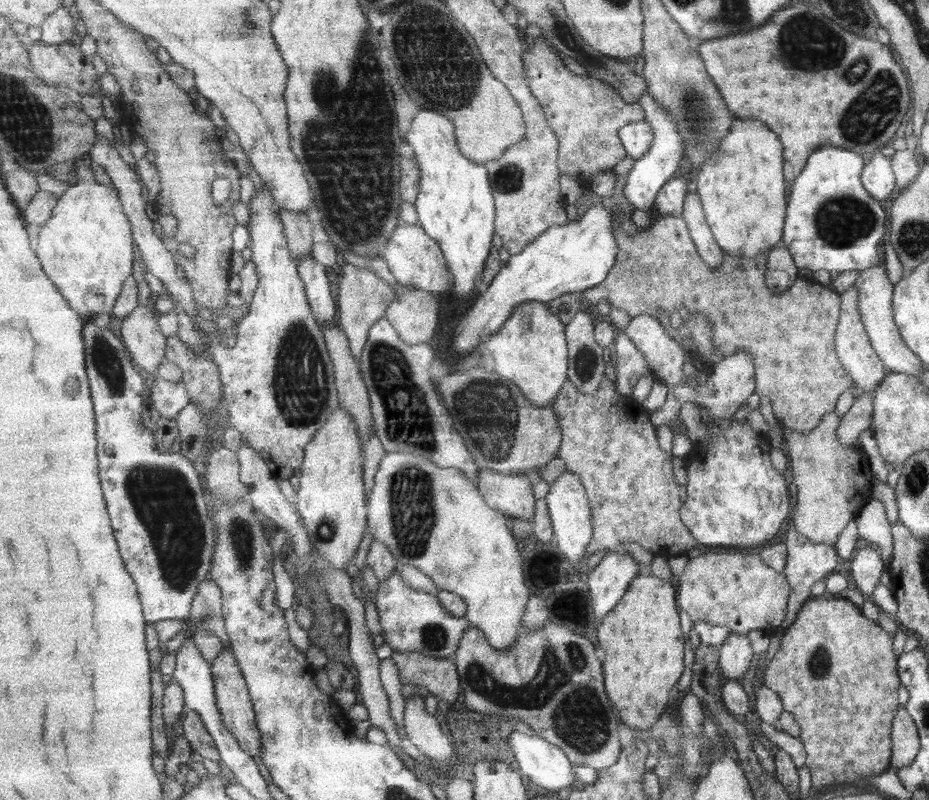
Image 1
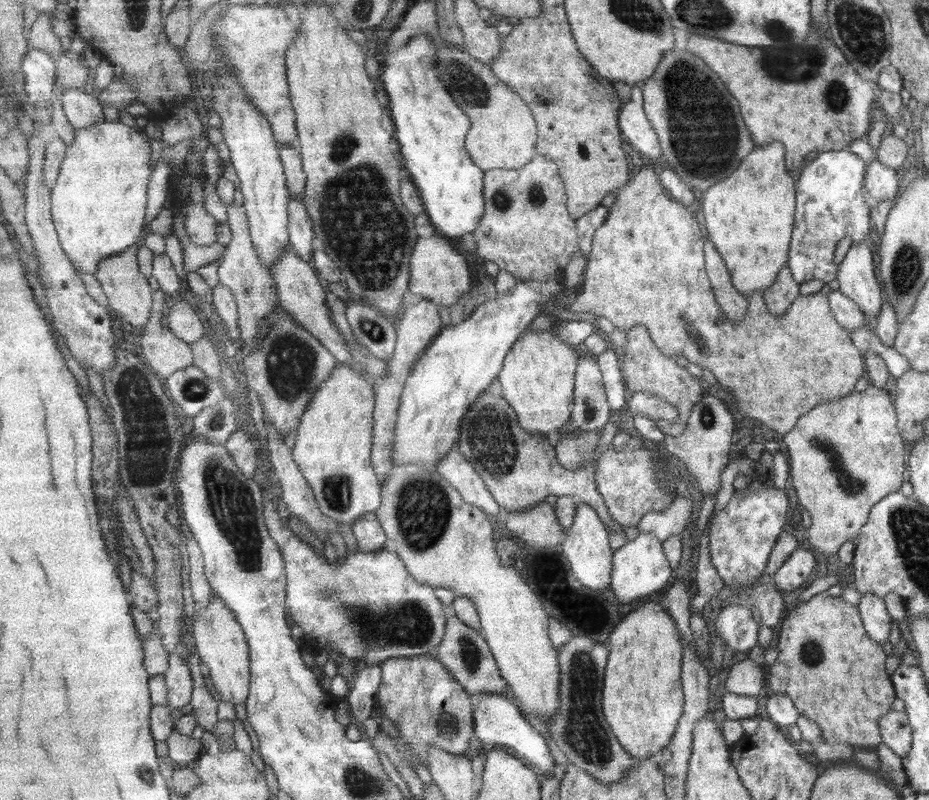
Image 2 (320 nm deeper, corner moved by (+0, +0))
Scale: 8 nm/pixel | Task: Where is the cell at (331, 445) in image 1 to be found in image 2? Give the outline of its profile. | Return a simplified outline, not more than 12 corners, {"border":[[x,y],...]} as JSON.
{"border":[[338,363],[297,430],[322,512],[382,505],[372,382]]}

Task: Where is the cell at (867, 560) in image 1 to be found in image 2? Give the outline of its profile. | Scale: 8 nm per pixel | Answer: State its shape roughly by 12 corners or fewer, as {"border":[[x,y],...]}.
{"border":[[861,594],[857,608],[866,636],[882,645],[891,621],[884,600]]}

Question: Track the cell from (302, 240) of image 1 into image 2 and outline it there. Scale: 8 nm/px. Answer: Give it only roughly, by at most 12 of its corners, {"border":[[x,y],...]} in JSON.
{"border":[[278,142],[291,197],[304,200],[307,176],[298,146]]}

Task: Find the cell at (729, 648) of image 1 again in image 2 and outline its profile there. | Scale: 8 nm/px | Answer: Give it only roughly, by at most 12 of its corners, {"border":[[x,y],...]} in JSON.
{"border":[[746,658],[725,674],[725,691],[757,697],[760,662]]}

